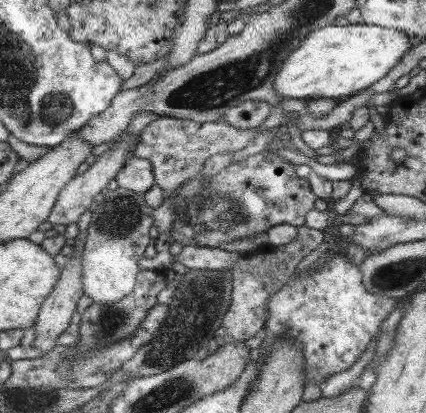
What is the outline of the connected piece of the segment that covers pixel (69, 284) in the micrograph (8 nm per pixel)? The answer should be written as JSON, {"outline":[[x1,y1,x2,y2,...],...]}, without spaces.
{"outline":[[74,250,72,257,67,259,66,267,61,269,58,283,36,323,37,338,32,346,42,350,43,355,57,347,58,338,71,325,78,301,84,295,82,286,82,272,84,271,81,263,82,254]]}

